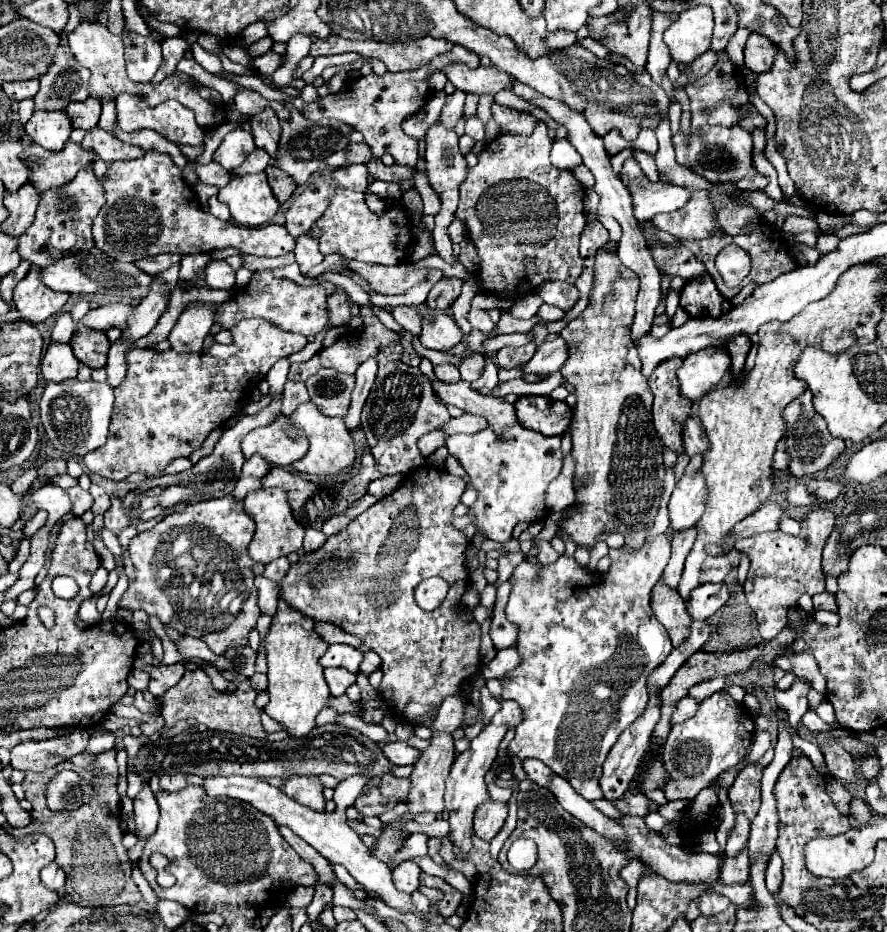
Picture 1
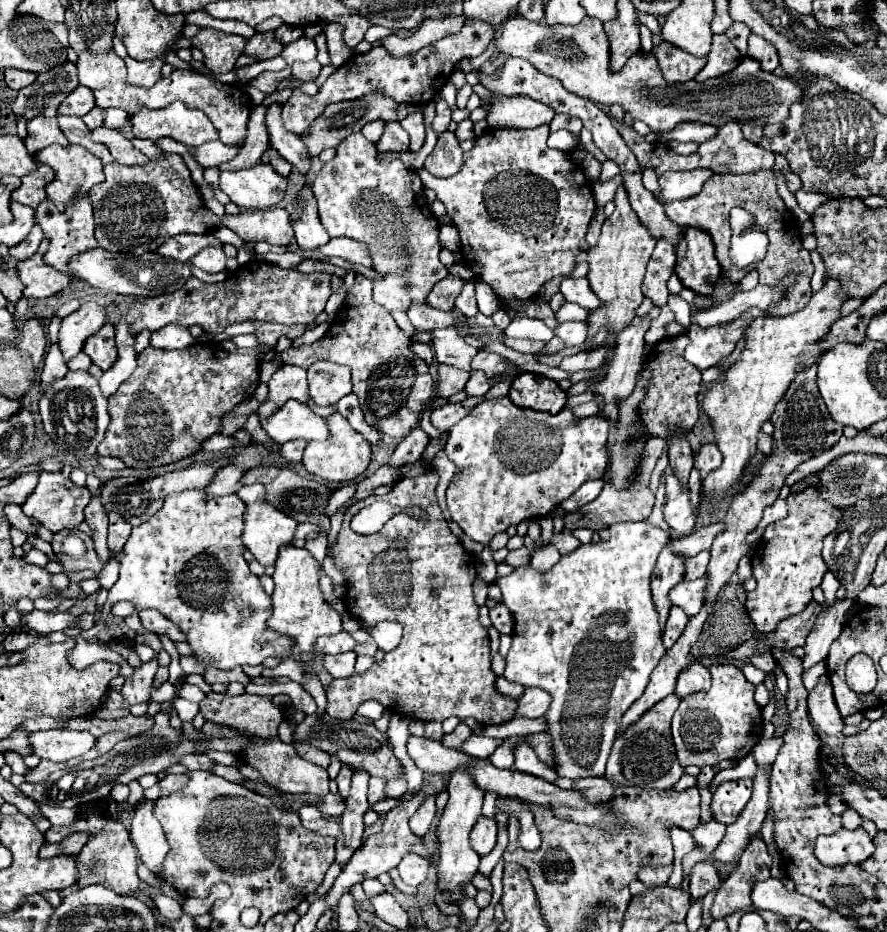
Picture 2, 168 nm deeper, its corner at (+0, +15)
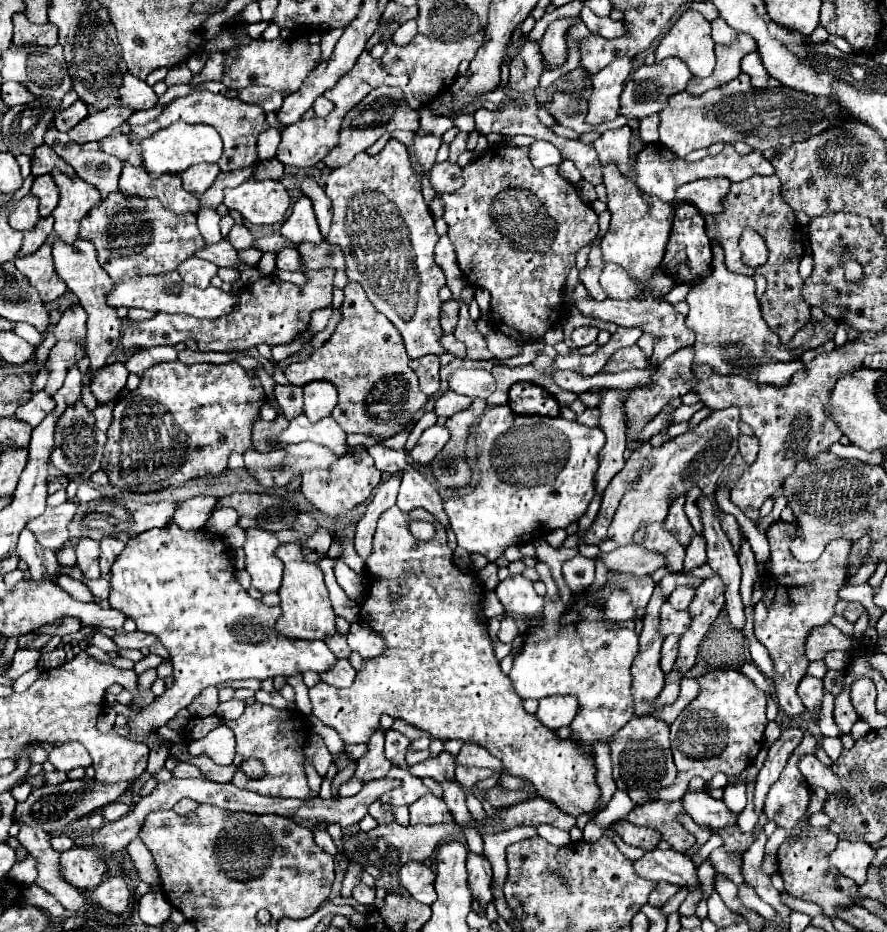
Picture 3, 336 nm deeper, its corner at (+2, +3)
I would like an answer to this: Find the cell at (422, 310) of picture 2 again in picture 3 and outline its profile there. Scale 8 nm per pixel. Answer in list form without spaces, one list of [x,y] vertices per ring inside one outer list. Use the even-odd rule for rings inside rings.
[[[452,333],[442,335],[442,337],[440,337],[440,345],[442,345],[446,351],[454,353],[456,357],[460,357],[460,359],[466,357],[466,347],[464,347],[464,343],[460,343]]]

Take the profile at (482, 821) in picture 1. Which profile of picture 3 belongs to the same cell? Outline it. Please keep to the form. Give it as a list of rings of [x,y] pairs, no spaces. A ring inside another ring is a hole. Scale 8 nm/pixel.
[[[468,853],[466,859],[466,869],[468,869],[468,877],[470,877],[470,889],[474,893],[474,897],[480,901],[482,907],[486,907],[486,903],[490,903],[492,891],[490,891],[490,883],[492,883],[492,865],[488,861],[488,857],[484,853]]]

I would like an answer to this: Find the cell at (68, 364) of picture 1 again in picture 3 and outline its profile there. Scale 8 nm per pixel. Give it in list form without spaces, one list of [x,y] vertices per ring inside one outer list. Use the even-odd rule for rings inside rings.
[[[42,389],[32,395],[32,399],[16,409],[16,417],[20,421],[26,421],[28,425],[36,427],[48,413],[54,411],[54,399]]]

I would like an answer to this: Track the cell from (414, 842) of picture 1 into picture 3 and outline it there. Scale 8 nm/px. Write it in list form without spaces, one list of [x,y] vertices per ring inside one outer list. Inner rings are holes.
[[[432,793],[422,795],[418,801],[410,805],[410,825],[440,825],[452,823],[452,815],[446,803]]]

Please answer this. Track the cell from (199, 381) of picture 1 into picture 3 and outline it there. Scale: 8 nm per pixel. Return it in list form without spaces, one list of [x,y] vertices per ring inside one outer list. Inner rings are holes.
[[[174,361],[154,365],[146,369],[140,385],[118,401],[114,419],[106,431],[108,443],[104,449],[102,469],[108,473],[110,485],[128,491],[156,491],[164,489],[164,485],[182,485],[192,477],[220,473],[226,469],[226,461],[232,451],[244,453],[252,447],[250,429],[258,419],[264,401],[260,381],[248,379],[246,371],[236,363],[186,365],[182,361]]]

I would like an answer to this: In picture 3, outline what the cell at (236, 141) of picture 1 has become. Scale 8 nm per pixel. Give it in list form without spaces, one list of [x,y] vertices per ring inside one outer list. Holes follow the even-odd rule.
[[[198,163],[182,173],[182,185],[190,193],[204,193],[220,173],[220,167],[216,163]]]

